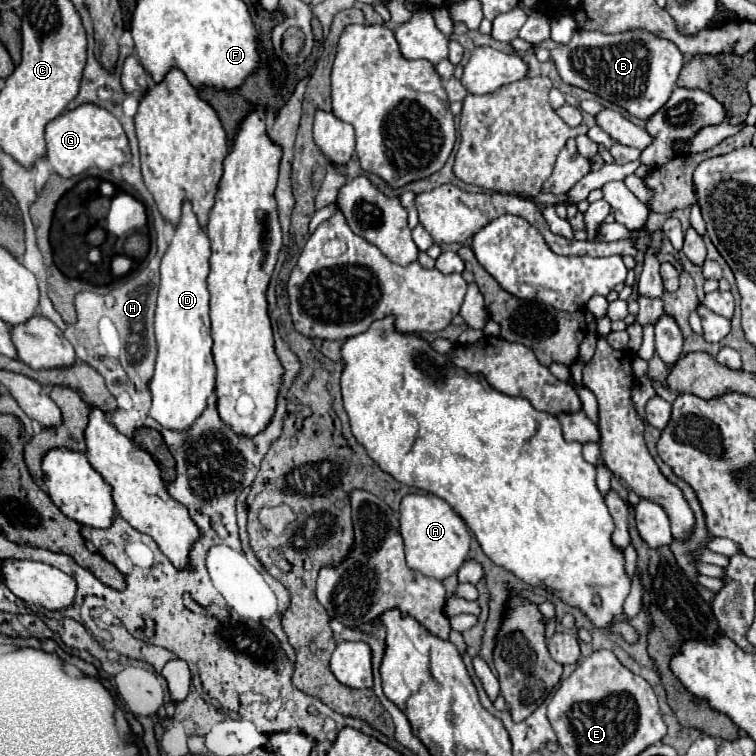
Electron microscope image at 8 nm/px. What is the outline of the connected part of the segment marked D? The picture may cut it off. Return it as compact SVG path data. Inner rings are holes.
M190 202L182 204L182 218L176 224L174 238L162 258L160 264L160 290L158 290L158 306L156 306L156 342L158 342L158 358L154 378L150 382L152 390L152 408L150 416L160 422L164 428L186 430L190 424L202 414L206 408L206 400L214 390L216 380L216 364L212 356L212 336L210 336L210 294L206 288L208 278L208 260L210 260L210 238L206 230L200 226L198 216L192 210Z

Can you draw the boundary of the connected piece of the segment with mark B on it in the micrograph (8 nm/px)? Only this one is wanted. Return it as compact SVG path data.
M642 28L618 34L578 30L568 44L550 50L550 54L564 82L590 90L604 100L622 106L640 120L650 118L666 104L676 86L678 72L684 66L684 54L674 42Z

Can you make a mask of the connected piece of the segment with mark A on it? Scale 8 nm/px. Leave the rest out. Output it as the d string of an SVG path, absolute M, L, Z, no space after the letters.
M408 494L400 506L400 534L406 546L406 562L428 578L444 580L458 572L470 550L470 532L464 520L434 494Z

